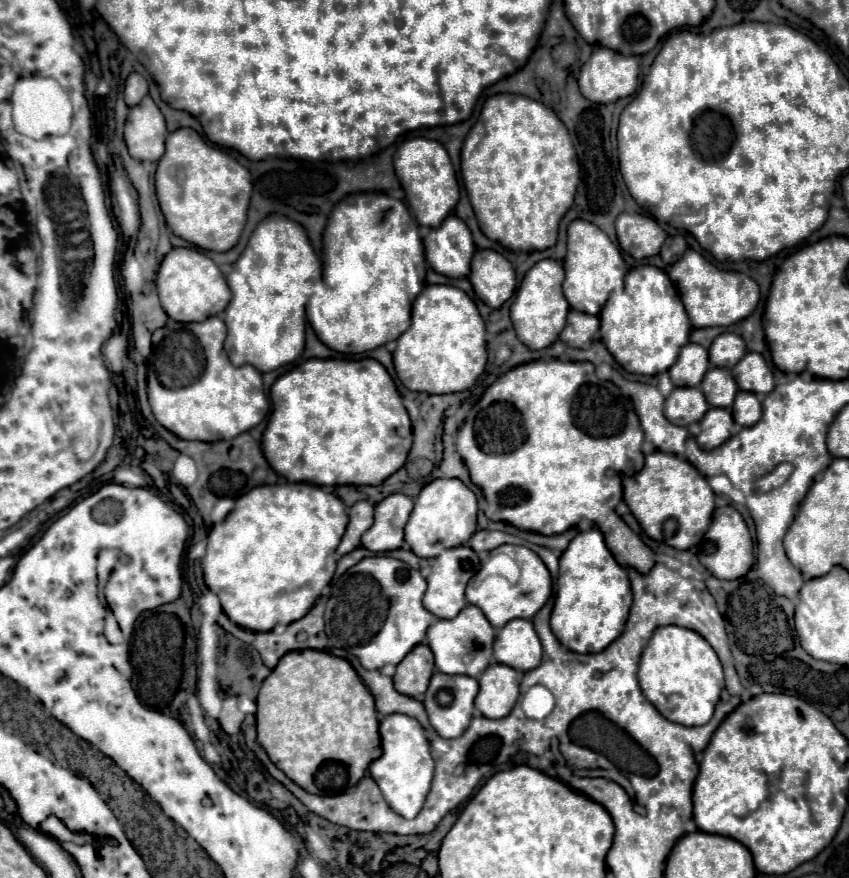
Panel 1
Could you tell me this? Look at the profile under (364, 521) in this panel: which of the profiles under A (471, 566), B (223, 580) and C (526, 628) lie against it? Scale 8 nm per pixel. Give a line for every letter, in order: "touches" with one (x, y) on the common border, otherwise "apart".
A: apart
B: touches (343, 534)
C: apart

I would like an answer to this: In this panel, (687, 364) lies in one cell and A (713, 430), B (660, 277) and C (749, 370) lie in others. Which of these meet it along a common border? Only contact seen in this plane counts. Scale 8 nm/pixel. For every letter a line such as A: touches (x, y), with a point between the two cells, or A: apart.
A: apart
B: touches (677, 356)
C: apart

